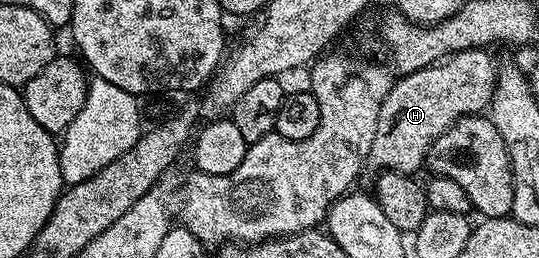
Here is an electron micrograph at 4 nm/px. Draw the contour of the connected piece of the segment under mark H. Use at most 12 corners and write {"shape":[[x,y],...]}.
{"shape":[[474,47],[396,78],[370,166],[414,176],[433,141],[491,105]]}

